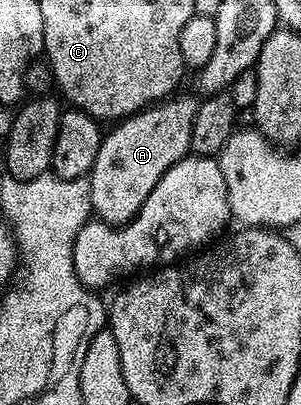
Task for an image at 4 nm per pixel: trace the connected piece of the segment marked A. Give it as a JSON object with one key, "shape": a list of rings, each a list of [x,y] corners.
{"shape":[[[170,108],[167,112],[158,112],[147,120],[138,120],[127,128],[119,130],[115,136],[110,136],[101,141],[96,154],[96,162],[91,166],[88,173],[90,181],[90,206],[89,211],[110,232],[125,233],[133,224],[134,217],[138,215],[138,208],[156,190],[156,182],[164,178],[164,170],[176,162],[176,158],[184,158],[194,148],[192,138],[193,111],[185,112],[182,108]]]}

